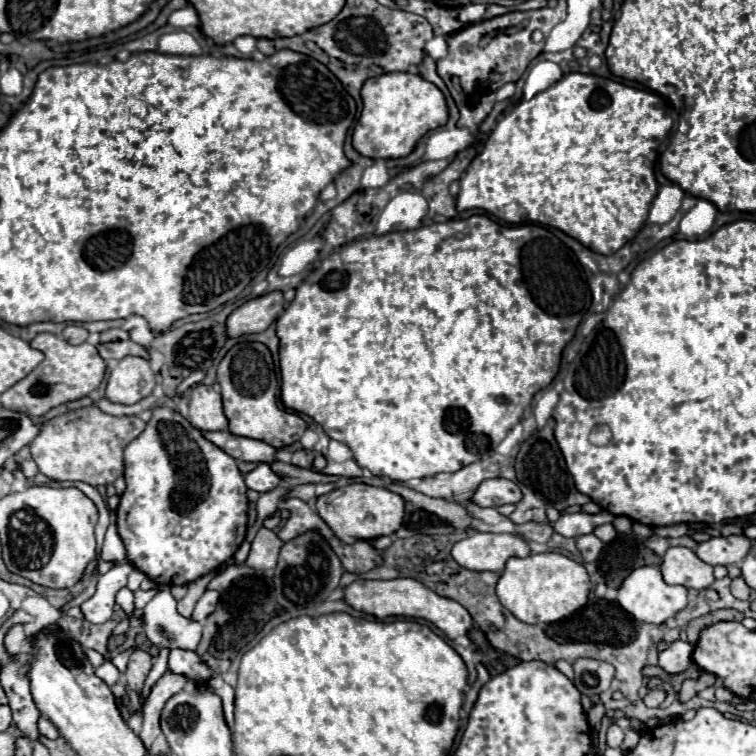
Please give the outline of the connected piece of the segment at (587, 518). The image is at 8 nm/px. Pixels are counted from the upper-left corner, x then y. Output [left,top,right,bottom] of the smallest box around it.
[553,512,613,538]

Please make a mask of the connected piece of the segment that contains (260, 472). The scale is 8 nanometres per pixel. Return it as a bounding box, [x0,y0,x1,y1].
[245,464,281,494]

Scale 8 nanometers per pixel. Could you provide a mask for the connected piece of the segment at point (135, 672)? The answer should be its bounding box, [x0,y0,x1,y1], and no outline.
[123,650,153,694]

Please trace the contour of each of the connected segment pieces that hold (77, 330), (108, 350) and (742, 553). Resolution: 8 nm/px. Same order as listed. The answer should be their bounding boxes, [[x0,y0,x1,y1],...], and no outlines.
[[63,324,89,344],[97,340,149,360],[695,536,751,566]]

